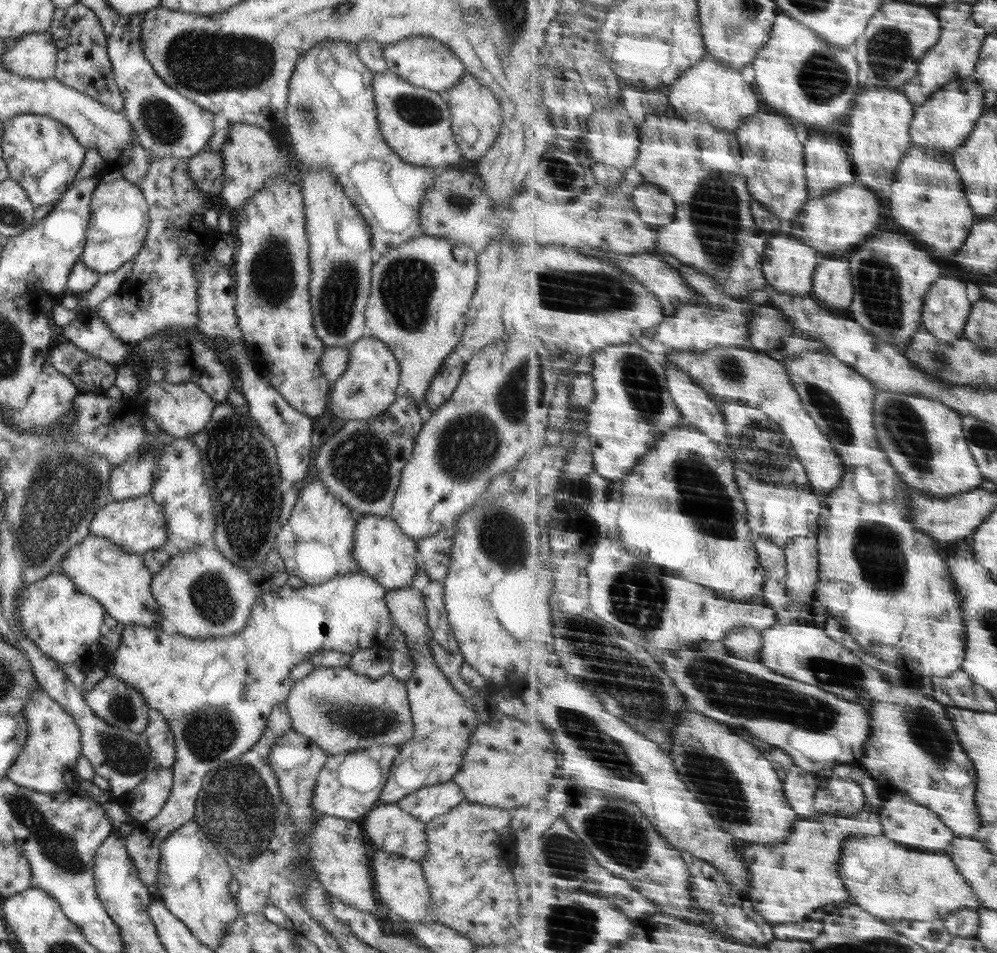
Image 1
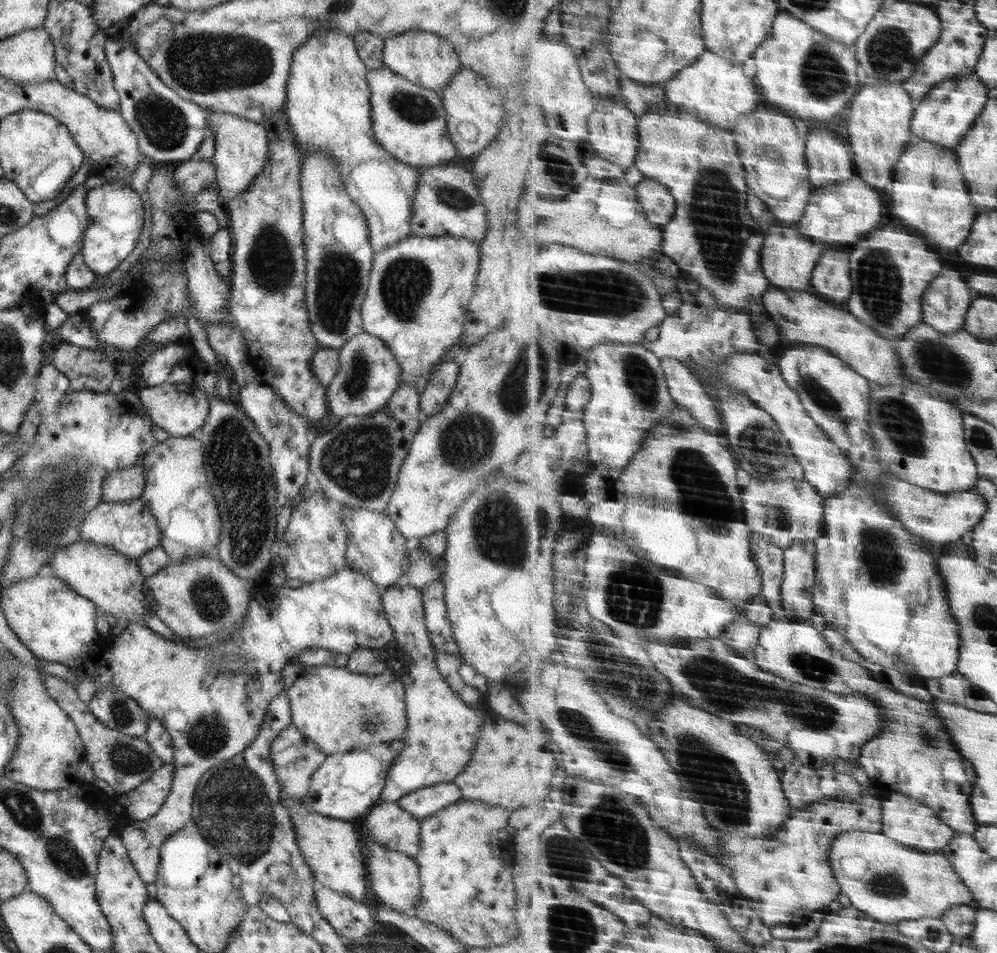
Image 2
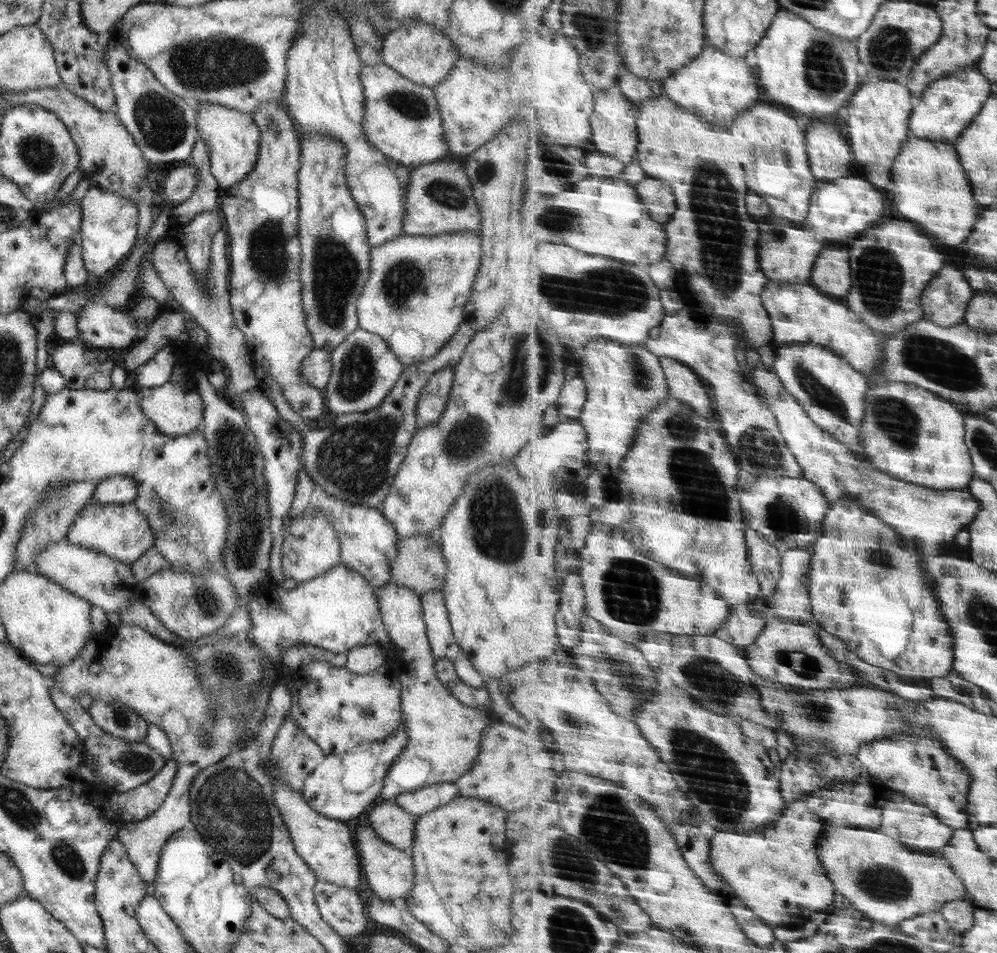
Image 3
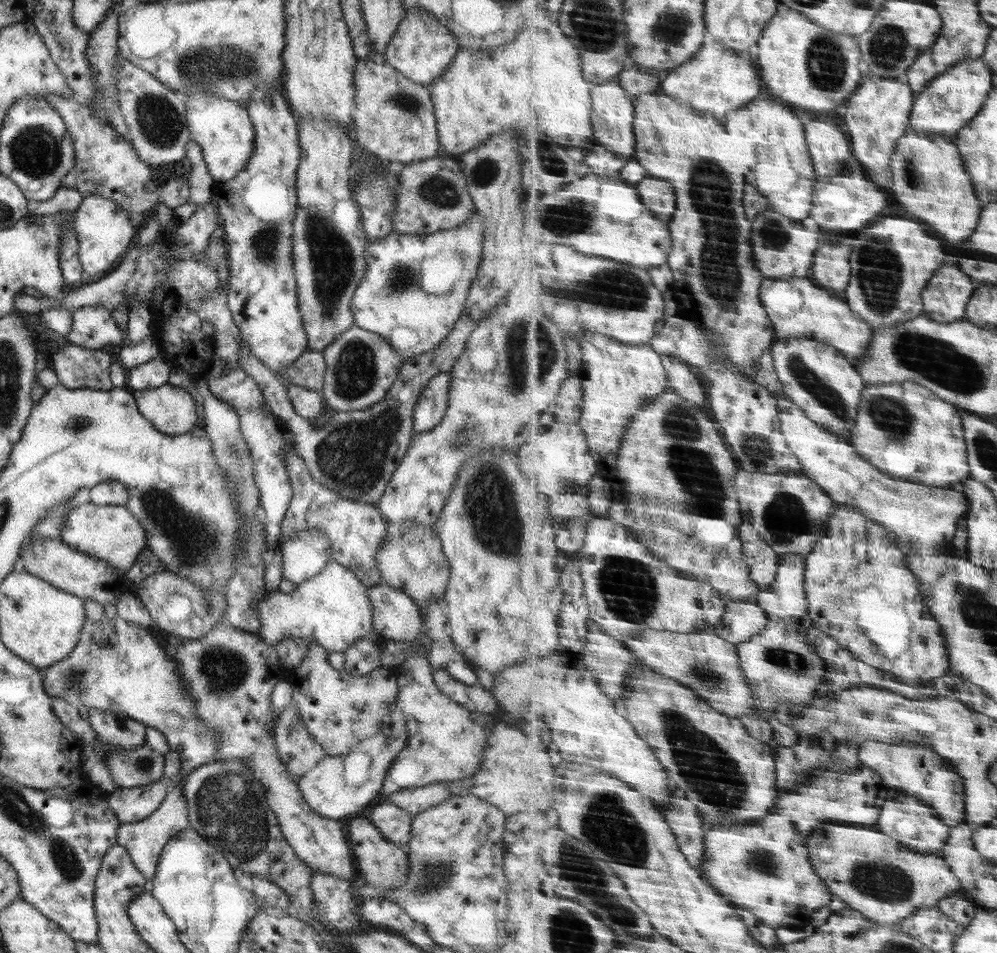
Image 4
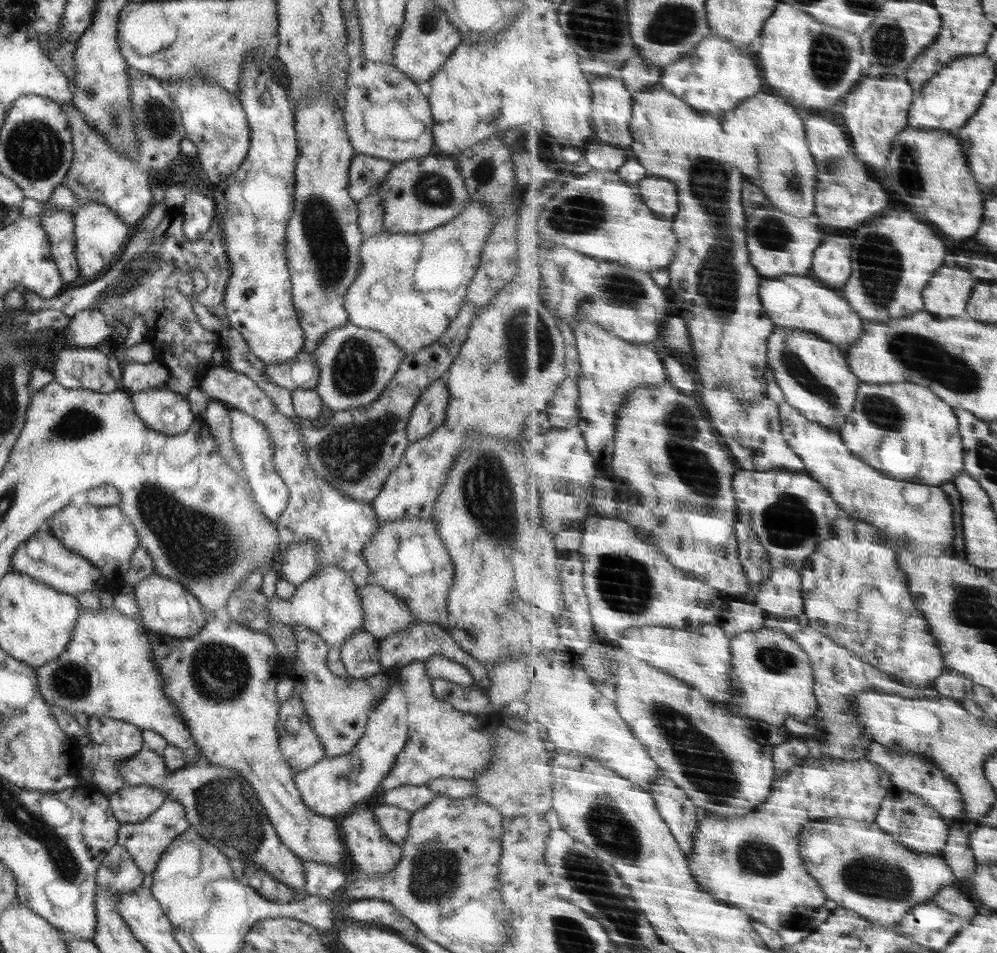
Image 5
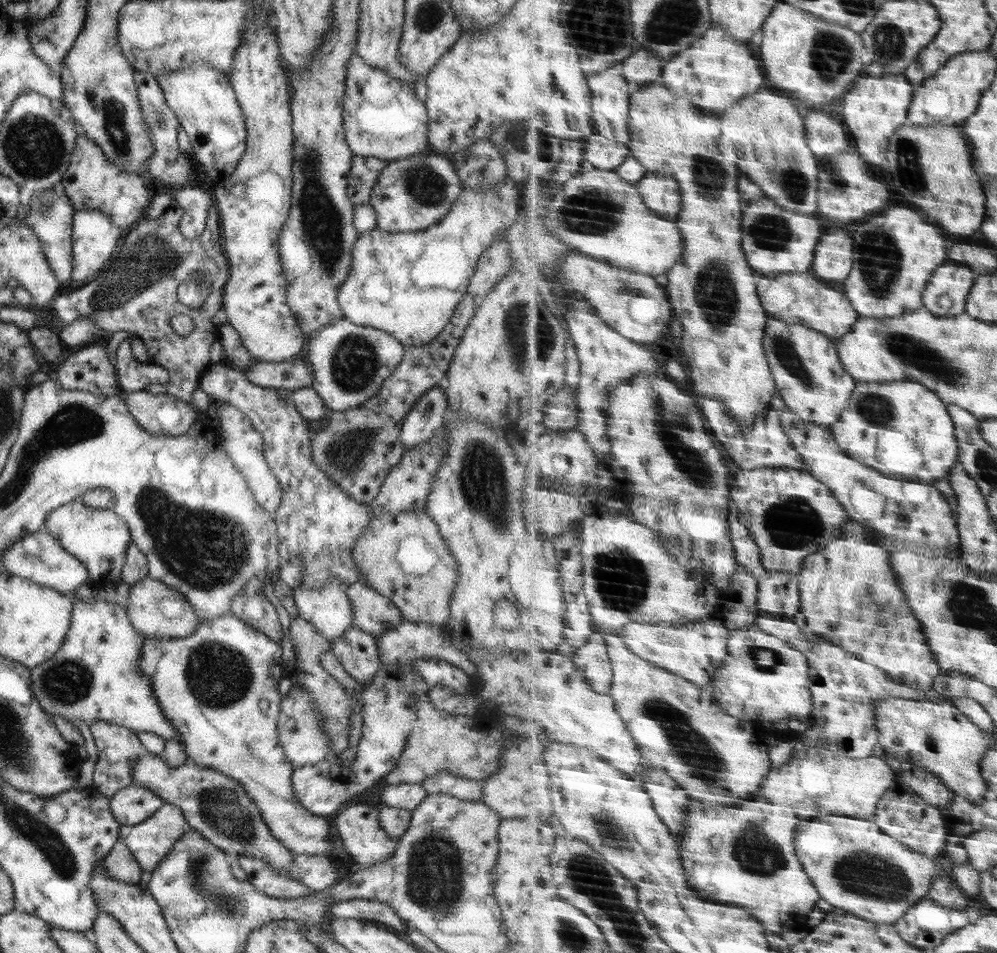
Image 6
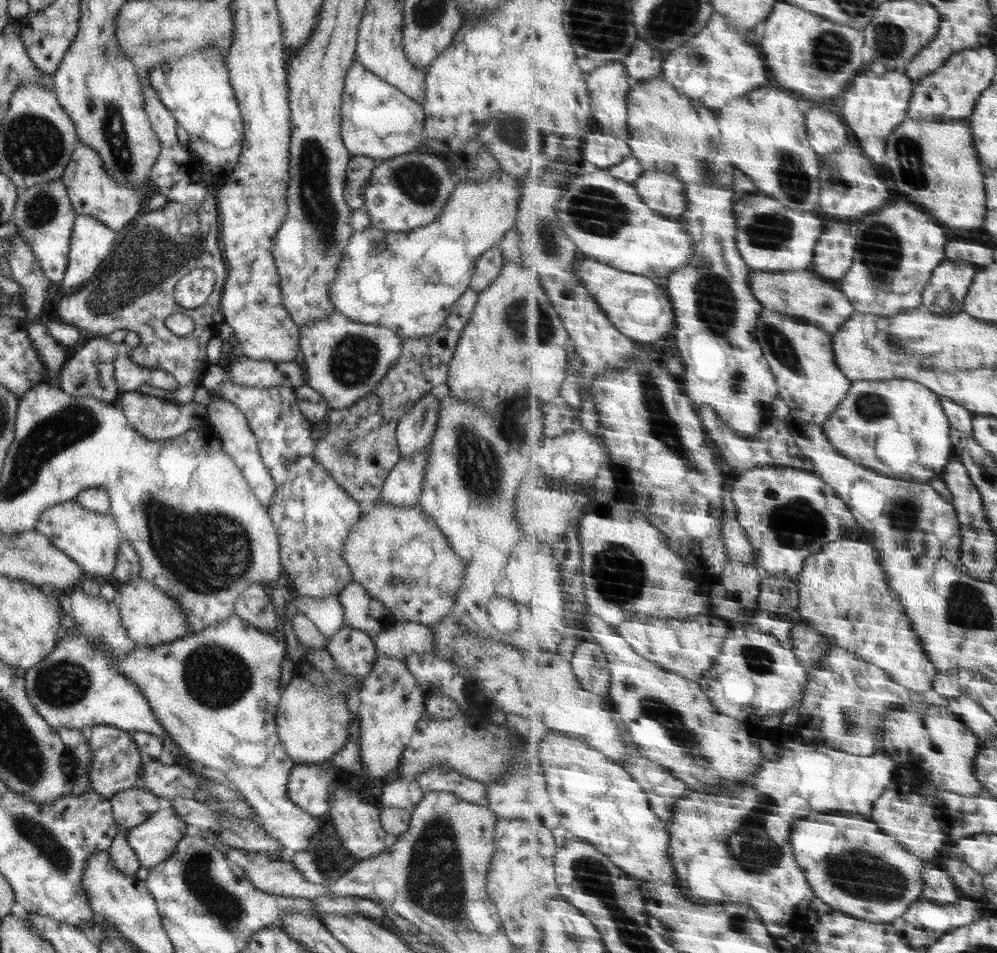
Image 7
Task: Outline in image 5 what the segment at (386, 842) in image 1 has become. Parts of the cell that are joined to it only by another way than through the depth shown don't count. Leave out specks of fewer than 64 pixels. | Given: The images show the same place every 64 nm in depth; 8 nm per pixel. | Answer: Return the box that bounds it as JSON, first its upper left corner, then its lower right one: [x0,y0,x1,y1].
[371,804,410,845]

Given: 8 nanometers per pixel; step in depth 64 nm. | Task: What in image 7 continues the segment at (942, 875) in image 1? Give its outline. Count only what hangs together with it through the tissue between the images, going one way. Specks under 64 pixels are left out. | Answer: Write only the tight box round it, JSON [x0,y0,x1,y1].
[792,812,924,923]

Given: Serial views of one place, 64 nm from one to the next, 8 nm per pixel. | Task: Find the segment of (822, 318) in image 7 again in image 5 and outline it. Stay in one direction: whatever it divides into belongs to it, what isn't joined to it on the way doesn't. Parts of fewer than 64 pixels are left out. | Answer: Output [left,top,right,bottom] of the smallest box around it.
[760,276,865,351]

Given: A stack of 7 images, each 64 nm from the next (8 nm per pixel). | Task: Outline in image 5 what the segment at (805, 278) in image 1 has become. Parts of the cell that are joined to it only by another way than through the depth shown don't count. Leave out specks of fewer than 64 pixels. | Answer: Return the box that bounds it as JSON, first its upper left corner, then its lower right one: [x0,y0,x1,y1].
[749,206,821,277]

